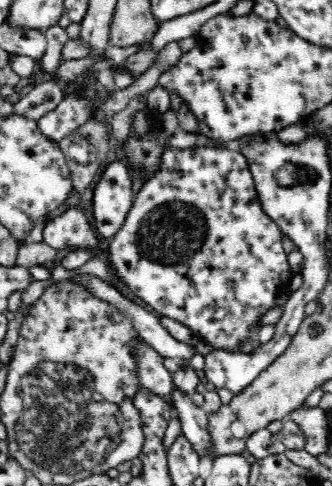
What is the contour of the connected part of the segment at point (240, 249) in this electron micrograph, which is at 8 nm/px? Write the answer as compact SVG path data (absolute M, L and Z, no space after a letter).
M221 145L218 147L192 147L190 149L176 149L170 147L161 155L160 169L153 177L142 183L135 191L135 200L128 215L120 227L120 231L107 240L104 247L107 263L114 267L114 275L118 277L119 285L144 306L154 309L160 317L166 316L176 319L189 327L193 333L201 335L203 342L212 348L228 352L239 352L241 344L250 345L250 339L256 333L256 325L262 325L260 317L274 305L274 299L281 293L290 277L295 275L288 264L288 254L282 246L282 231L274 220L271 220L258 202L258 192L254 186L254 178L248 167L245 155L238 151L229 151Z

